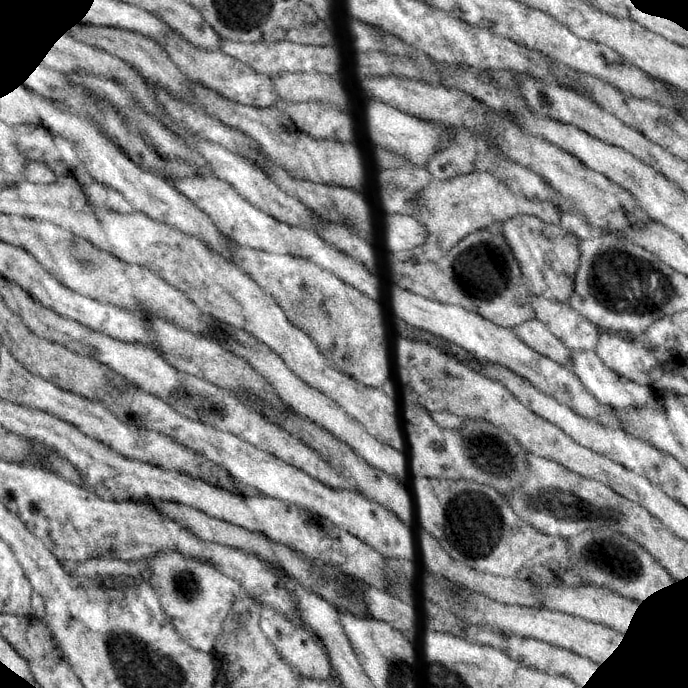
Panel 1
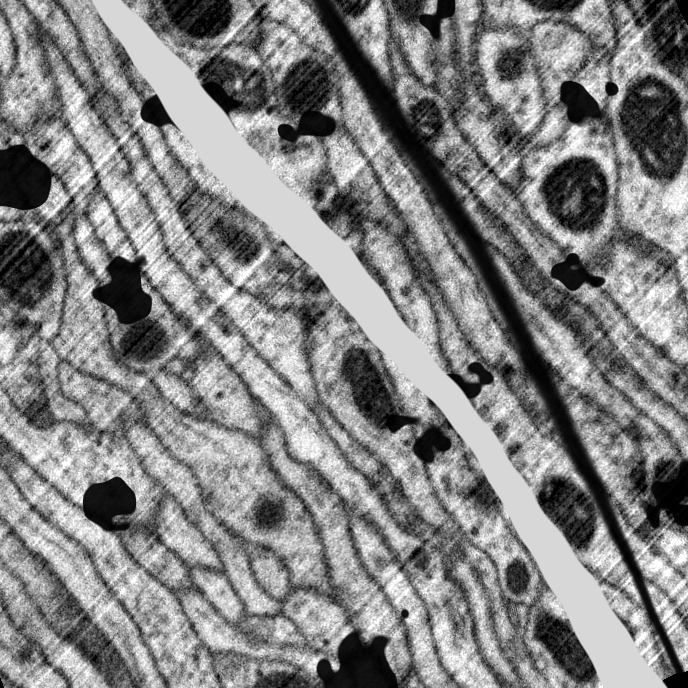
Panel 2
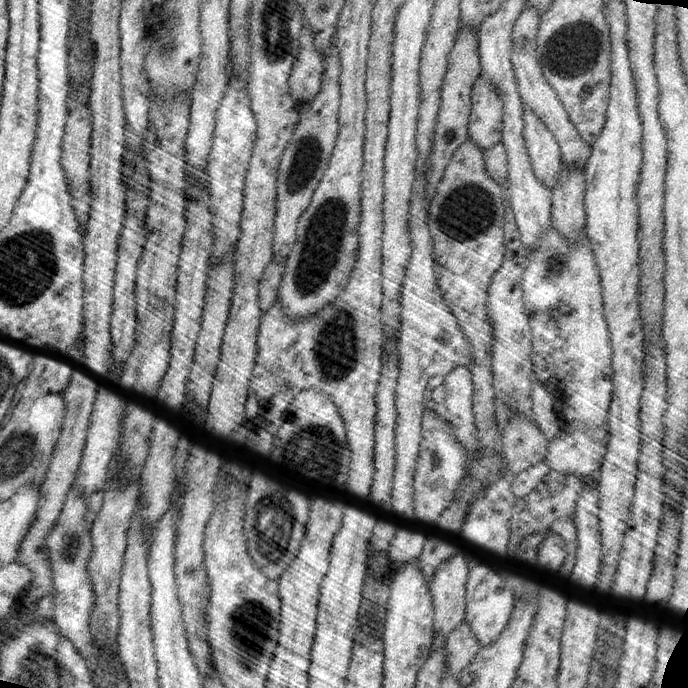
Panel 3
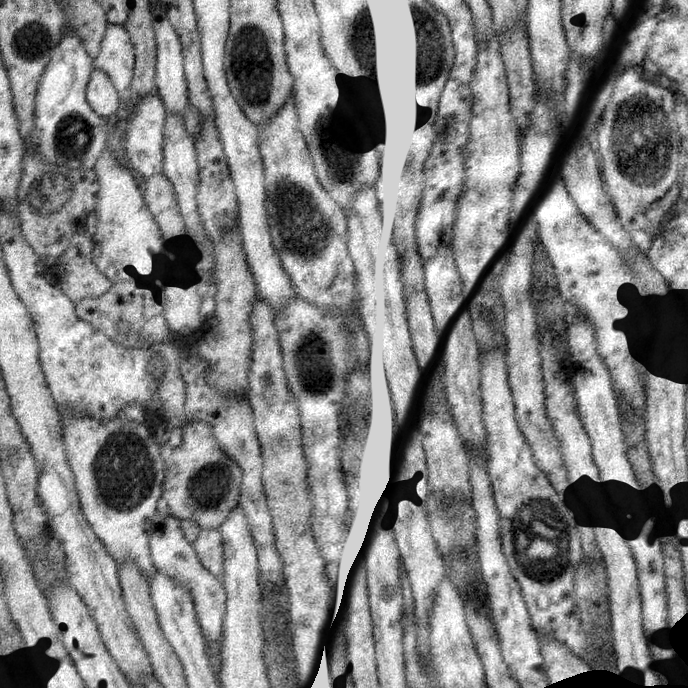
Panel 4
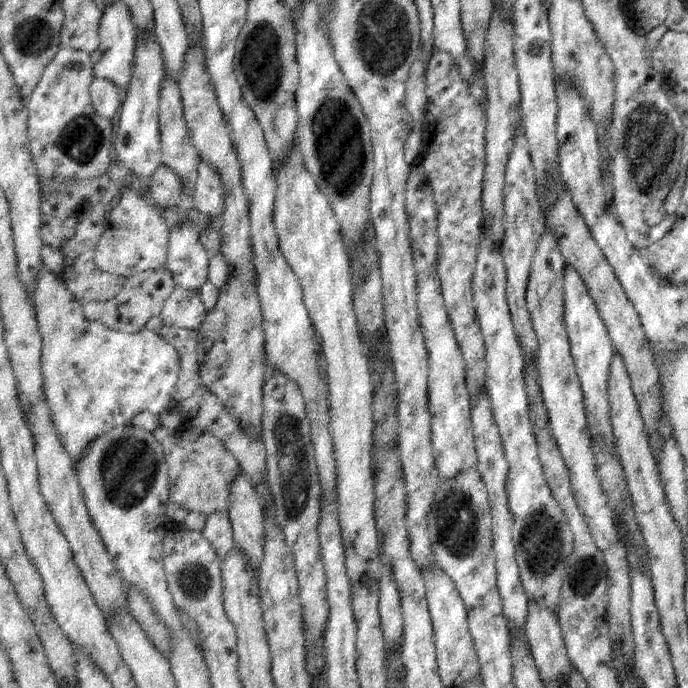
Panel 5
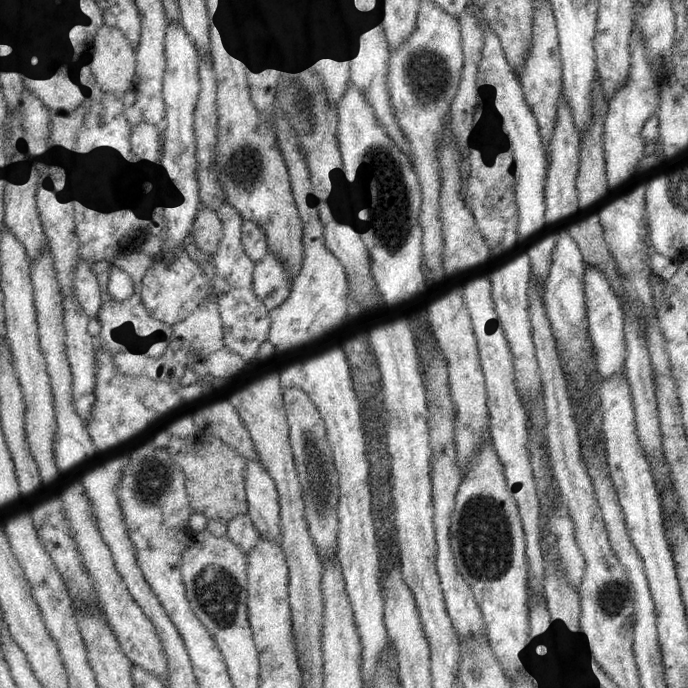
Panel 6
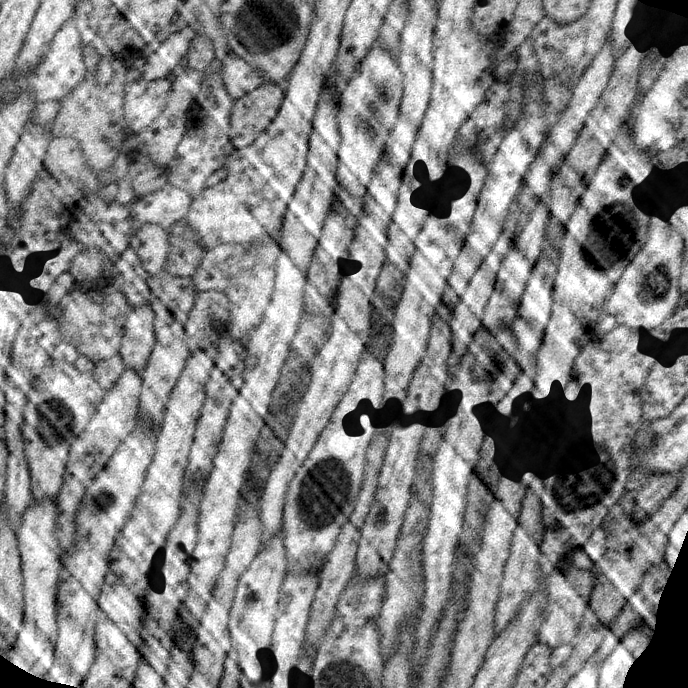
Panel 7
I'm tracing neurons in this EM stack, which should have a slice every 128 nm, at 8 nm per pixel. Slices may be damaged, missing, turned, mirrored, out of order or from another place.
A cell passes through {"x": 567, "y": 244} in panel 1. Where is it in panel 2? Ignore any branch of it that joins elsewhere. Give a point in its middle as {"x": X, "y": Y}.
{"x": 239, "y": 485}

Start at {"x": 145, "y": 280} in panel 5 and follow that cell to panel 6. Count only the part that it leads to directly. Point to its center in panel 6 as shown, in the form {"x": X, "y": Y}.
{"x": 201, "y": 336}

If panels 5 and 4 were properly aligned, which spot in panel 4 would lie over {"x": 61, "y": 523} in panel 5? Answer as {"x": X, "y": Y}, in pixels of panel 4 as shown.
{"x": 57, "y": 526}

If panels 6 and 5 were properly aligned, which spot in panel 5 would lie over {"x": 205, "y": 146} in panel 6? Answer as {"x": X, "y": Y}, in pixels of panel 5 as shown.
{"x": 163, "y": 106}

